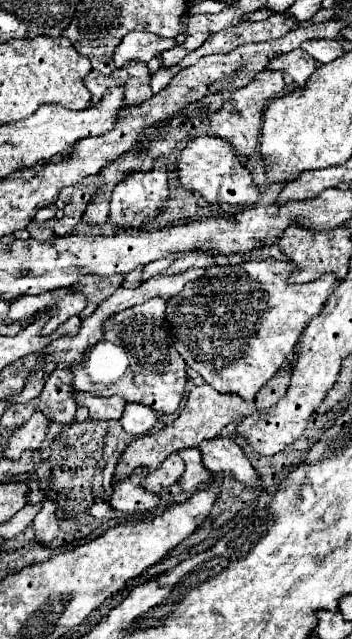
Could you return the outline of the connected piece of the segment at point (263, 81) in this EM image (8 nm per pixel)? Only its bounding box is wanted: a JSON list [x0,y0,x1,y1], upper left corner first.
[209,70,285,156]

